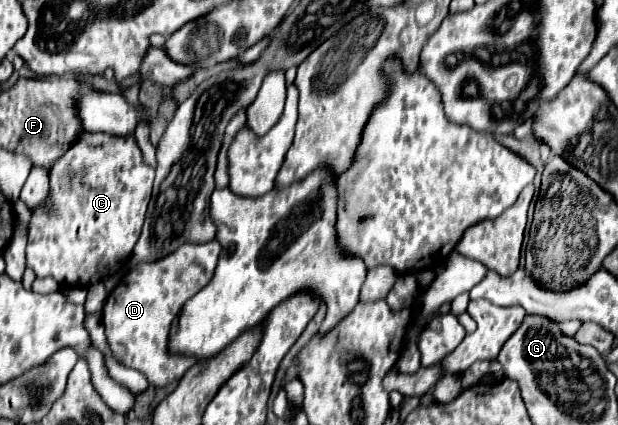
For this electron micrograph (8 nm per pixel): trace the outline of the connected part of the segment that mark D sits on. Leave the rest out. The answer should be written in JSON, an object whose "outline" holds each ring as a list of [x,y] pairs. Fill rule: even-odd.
{"outline":[[[217,239],[209,243],[187,243],[171,255],[135,265],[107,297],[103,307],[103,327],[113,355],[131,369],[141,371],[153,387],[165,387],[179,381],[199,359],[175,355],[169,351],[171,323],[181,307],[199,293],[213,277],[221,245]]]}

